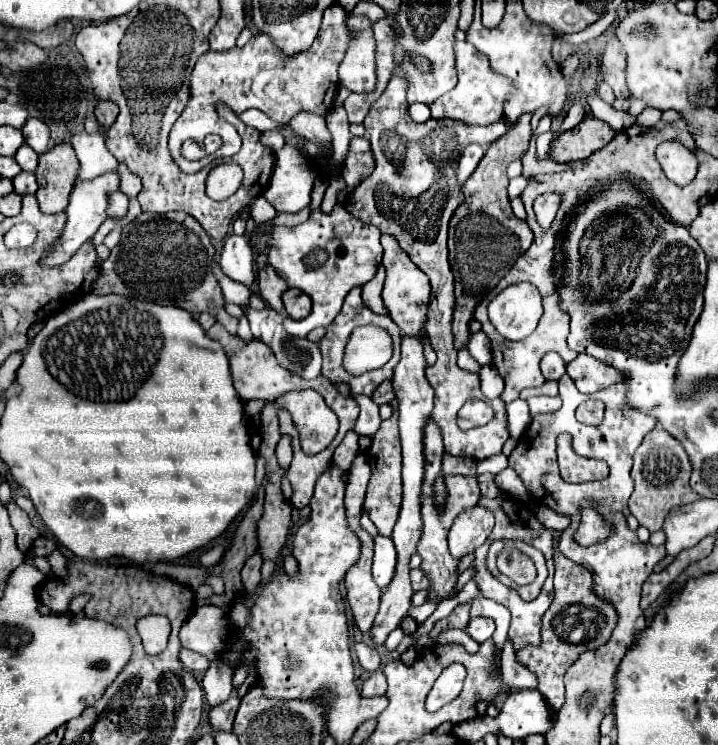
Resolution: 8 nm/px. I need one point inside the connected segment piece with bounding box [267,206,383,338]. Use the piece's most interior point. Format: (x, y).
(354, 252)

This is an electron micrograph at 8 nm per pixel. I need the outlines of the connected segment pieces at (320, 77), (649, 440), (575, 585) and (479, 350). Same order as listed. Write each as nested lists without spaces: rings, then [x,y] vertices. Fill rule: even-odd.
[[[339,4],[327,8],[317,40],[309,50],[301,52],[295,58],[281,60],[267,34],[253,36],[243,48],[233,48],[229,52],[205,52],[203,56],[199,56],[189,80],[189,90],[193,98],[189,100],[185,112],[179,116],[169,134],[169,152],[173,156],[173,162],[183,172],[193,174],[205,168],[207,164],[215,162],[217,158],[229,158],[239,152],[241,136],[229,122],[217,116],[215,106],[219,102],[231,106],[235,114],[241,114],[249,108],[257,108],[281,124],[287,124],[301,110],[325,116],[333,106],[333,92],[339,82],[337,68],[345,56],[345,46],[349,40],[345,18],[347,14],[339,8]],[[207,134],[217,134],[223,140],[223,146],[215,154],[209,154],[195,162],[181,156],[181,144],[185,140],[195,140],[199,146],[203,146],[203,138]]]
[[[659,424],[643,438],[633,460],[635,460],[633,462],[635,490],[629,498],[629,512],[649,532],[661,530],[663,520],[671,508],[691,504],[691,502],[697,502],[701,498],[689,486],[689,474],[691,474],[689,456],[685,454],[683,446],[669,432],[665,432]]]
[[[561,552],[553,554],[555,560],[555,598],[541,620],[541,644],[521,648],[515,654],[517,662],[523,664],[538,679],[538,689],[544,696],[549,708],[558,712],[565,700],[565,686],[563,679],[567,669],[579,658],[579,654],[587,650],[595,650],[603,646],[615,624],[617,614],[615,608],[599,598],[593,592],[593,576],[587,568],[573,564],[569,558],[561,556]]]
[[[477,332],[469,338],[469,344],[467,344],[471,356],[481,364],[491,364],[491,342],[489,338],[483,334],[483,332]]]

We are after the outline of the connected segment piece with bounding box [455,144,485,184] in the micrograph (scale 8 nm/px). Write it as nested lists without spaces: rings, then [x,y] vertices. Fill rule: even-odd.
[[[471,144],[469,148],[465,148],[461,160],[457,162],[457,168],[455,168],[455,176],[457,176],[457,184],[465,184],[465,180],[473,174],[475,166],[479,164],[479,160],[483,158],[485,154],[485,148],[477,146],[477,144]]]

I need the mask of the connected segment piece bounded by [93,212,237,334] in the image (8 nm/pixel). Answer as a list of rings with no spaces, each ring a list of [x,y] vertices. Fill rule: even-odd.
[[[143,212],[141,216],[137,216],[131,224],[123,228],[121,242],[111,250],[109,258],[103,262],[101,276],[93,282],[93,292],[95,294],[121,294],[127,298],[145,300],[145,302],[153,302],[161,306],[177,306],[191,314],[209,312],[211,316],[215,316],[219,324],[223,324],[231,334],[235,334],[237,318],[229,316],[223,308],[225,300],[213,276],[213,260],[215,260],[215,248],[211,244],[211,238],[197,224],[195,218],[191,218],[185,212],[167,212],[167,214]]]

